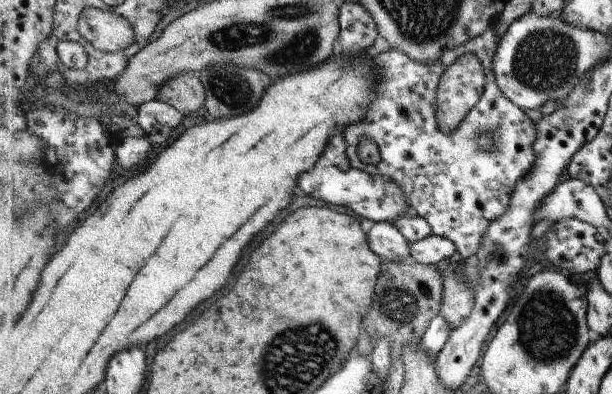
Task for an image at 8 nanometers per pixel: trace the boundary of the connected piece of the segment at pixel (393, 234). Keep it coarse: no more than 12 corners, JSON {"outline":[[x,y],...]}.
{"outline":[[392,223],[369,231],[373,253],[395,263],[412,259],[409,244]]}

